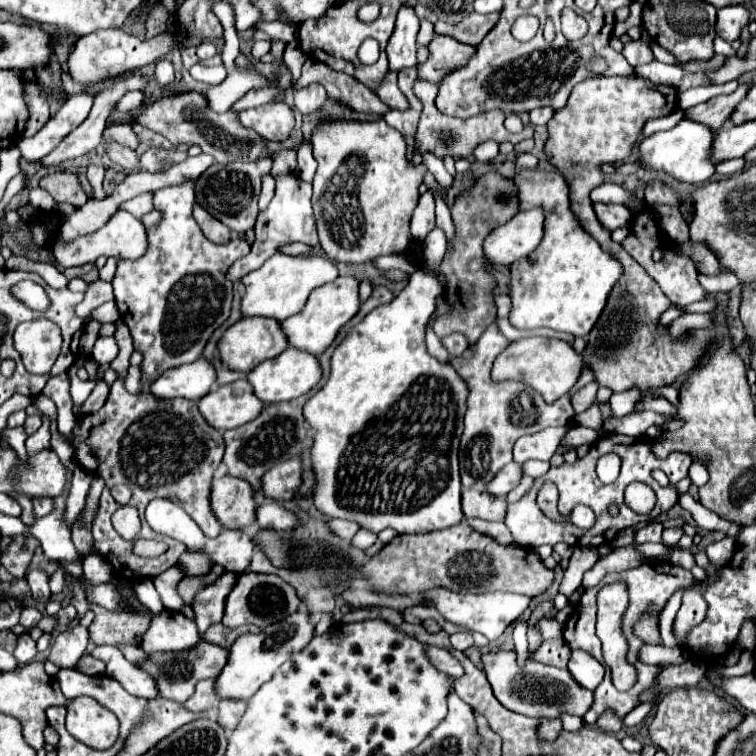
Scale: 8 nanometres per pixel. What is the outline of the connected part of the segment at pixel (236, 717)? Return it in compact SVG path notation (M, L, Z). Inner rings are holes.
M220 702L218 706L218 724L226 730L226 734L230 734L236 724L240 722L240 718L246 712L246 704L244 702Z

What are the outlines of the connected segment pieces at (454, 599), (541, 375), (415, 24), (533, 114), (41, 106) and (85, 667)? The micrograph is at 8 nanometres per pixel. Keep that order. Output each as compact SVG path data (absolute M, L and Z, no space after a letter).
M434 588L426 594L422 606L436 608L446 620L454 624L462 624L474 632L484 634L488 640L496 640L510 622L514 622L524 608L528 606L530 596L510 594L510 592L486 592L486 594L454 594L448 588Z
M528 336L510 342L508 348L504 348L498 354L492 368L492 380L522 382L526 386L532 386L532 390L536 390L548 404L552 404L560 396L568 394L568 390L578 380L580 370L582 370L582 358L574 352L574 348L568 342L548 336Z
M404 2L396 16L394 34L386 46L388 62L392 72L400 72L402 68L416 66L416 34L420 28L420 20L414 14L414 8Z
M542 107L534 109L529 113L530 122L534 126L546 126L548 120L552 118L552 114L554 114L554 110L548 110L548 108Z
M26 84L26 102L28 102L30 118L28 118L24 136L34 136L50 118L48 102L46 102L46 96L44 96L40 84Z
M84 656L84 658L80 658L78 666L80 666L80 670L82 670L84 674L88 674L88 676L104 676L104 674L106 674L106 664L104 664L102 660L94 658L94 656Z

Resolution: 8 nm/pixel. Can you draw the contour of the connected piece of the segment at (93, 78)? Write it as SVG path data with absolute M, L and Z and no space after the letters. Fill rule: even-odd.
M96 30L92 34L82 36L76 42L76 50L74 54L68 58L68 70L70 76L82 84L82 86L90 86L102 80L110 80L116 78L128 70L138 70L142 66L148 66L156 60L160 60L170 48L178 46L178 36L166 32L166 34L158 34L154 38L148 40L140 40L132 34L126 34L124 30Z

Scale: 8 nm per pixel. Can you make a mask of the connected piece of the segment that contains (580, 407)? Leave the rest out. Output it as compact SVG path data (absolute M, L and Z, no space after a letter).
M590 382L588 386L584 386L582 390L578 390L578 392L572 396L572 408L574 408L576 414L584 412L584 410L594 402L594 398L596 398L596 390L598 390L596 382Z

